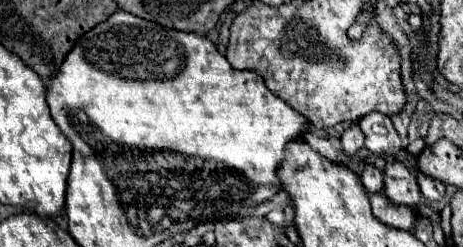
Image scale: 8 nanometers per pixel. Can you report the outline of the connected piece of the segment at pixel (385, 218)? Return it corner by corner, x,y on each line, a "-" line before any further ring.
368,193
368,197
370,197
372,213
376,219
380,219
382,223
396,227
396,229
404,229
404,231
414,229
416,215
412,213
412,209
408,205
390,203
390,199
386,199
386,195
382,195
382,193

